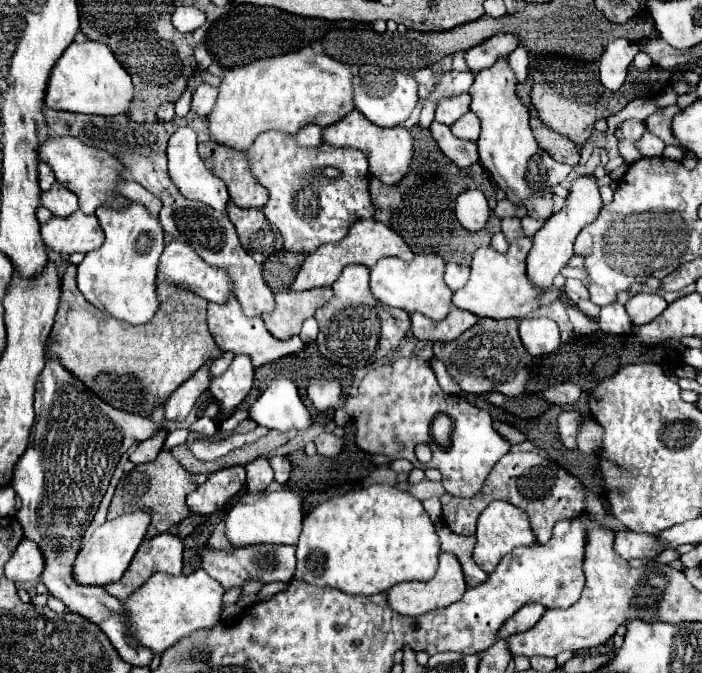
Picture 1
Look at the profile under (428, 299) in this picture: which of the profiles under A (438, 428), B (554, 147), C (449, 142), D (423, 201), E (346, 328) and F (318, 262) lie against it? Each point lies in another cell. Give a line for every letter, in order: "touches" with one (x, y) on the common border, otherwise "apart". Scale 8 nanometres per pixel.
A: apart
B: apart
C: apart
D: touches (432, 253)
E: touches (379, 300)
F: touches (393, 256)

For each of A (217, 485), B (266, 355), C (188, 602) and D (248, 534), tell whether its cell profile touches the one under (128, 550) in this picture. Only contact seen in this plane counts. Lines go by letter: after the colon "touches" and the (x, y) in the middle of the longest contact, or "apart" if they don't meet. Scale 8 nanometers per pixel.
A: apart
B: apart
C: apart
D: apart

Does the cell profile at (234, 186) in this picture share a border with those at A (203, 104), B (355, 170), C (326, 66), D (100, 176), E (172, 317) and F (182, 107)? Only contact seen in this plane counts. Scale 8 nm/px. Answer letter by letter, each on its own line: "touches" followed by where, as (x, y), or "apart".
A: apart
B: touches (258, 179)
C: touches (227, 146)
D: apart
E: apart
F: apart

